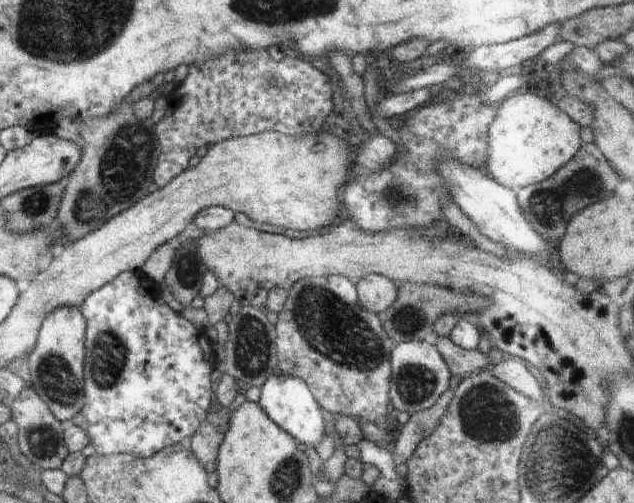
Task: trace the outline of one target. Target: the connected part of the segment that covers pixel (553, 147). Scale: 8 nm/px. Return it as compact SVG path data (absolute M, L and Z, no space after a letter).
M531 87L507 97L495 112L489 127L488 163L484 170L504 187L514 190L550 179L582 145L578 122L562 113L555 100L538 97Z

